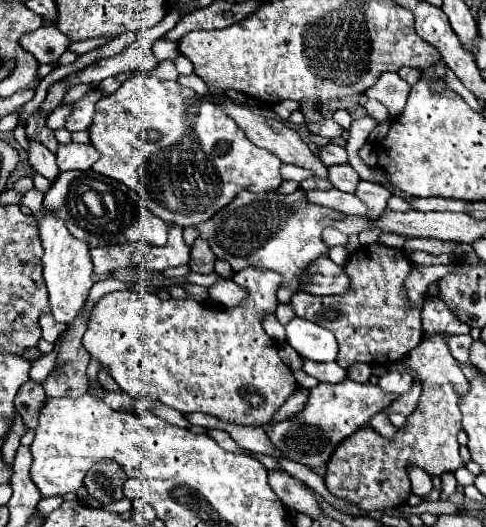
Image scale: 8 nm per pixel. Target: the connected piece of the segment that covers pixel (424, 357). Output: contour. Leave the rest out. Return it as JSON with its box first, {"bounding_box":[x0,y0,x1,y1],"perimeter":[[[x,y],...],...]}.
{"bounding_box":[324,335,470,511],"perimeter":[[[434,335],[424,339],[400,363],[406,369],[415,370],[424,387],[414,413],[408,415],[406,425],[396,431],[394,439],[382,437],[370,425],[360,427],[360,431],[352,433],[348,441],[342,441],[336,447],[324,475],[324,483],[332,495],[346,499],[364,511],[388,511],[406,503],[410,495],[410,465],[424,469],[430,477],[454,473],[456,469],[464,467],[458,453],[460,445],[456,441],[456,435],[462,429],[458,399],[470,391],[470,383],[462,375],[458,361],[450,355],[446,337]]]}

